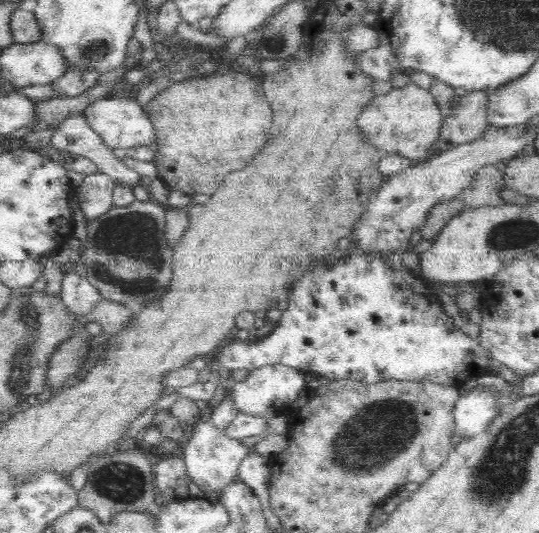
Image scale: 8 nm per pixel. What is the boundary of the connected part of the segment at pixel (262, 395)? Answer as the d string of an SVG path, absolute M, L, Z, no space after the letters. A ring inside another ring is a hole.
M276 364L266 366L261 369L255 369L251 371L247 377L245 377L245 380L244 378L236 379L235 381L230 382L230 386L232 388L231 395L233 402L239 411L249 415L261 415L272 418L275 416L275 411L277 408L283 406L283 404L289 405L297 398L299 391L306 388L305 383L305 374L303 374L301 371L282 364Z

